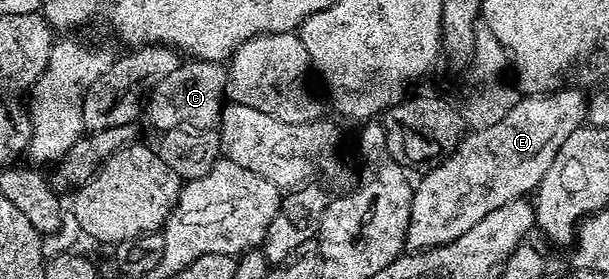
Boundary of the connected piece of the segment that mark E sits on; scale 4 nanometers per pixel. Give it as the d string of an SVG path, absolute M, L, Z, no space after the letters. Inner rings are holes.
M566 87L548 94L525 95L497 124L467 133L457 148L441 164L427 171L421 177L423 179L414 186L406 233L407 249L417 252L450 243L474 228L484 216L496 208L525 197L529 195L528 192L533 193L564 142L572 136L572 132L585 125L589 107L589 99L585 94L587 93L581 87Z

